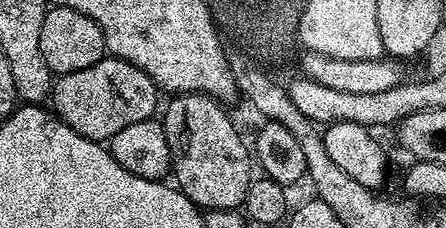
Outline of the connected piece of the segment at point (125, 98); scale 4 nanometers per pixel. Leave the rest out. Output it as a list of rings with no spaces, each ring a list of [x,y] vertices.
[[[104,57],[97,61],[97,65],[89,65],[89,69],[77,69],[77,73],[58,76],[54,80],[49,96],[50,106],[69,129],[81,133],[81,137],[96,141],[109,141],[125,125],[137,125],[137,121],[145,121],[156,114],[155,106],[159,103],[160,92],[157,90],[155,82],[144,73],[137,69],[129,61],[118,57]]]

